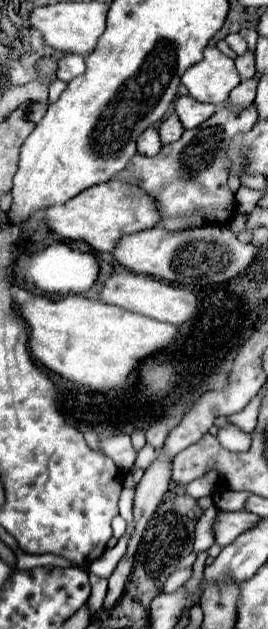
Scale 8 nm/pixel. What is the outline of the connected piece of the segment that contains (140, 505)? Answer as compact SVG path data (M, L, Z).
M155 460L151 468L145 472L143 480L137 484L135 506L133 506L133 530L131 530L125 558L135 554L147 522L151 520L155 508L161 504L167 492L169 478L171 478L171 460Z

